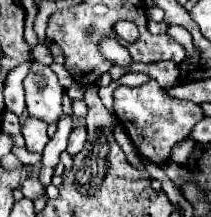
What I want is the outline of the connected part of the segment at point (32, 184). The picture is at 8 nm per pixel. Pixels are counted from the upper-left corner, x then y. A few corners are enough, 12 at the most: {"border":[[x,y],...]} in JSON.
{"border":[[25,179],[21,191],[33,201],[45,195],[39,179]]}

